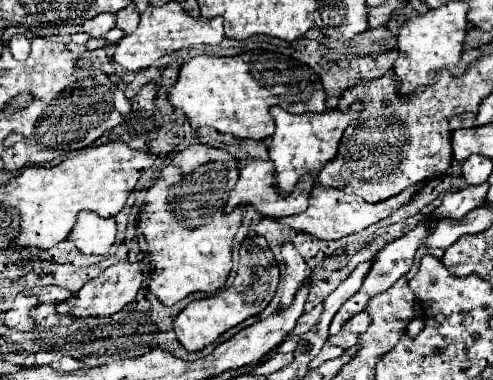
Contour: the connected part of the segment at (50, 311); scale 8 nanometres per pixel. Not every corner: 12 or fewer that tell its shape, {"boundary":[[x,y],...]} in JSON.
{"boundary":[[56,303],[39,304],[30,315],[38,326],[70,325],[74,318],[58,318]]}

